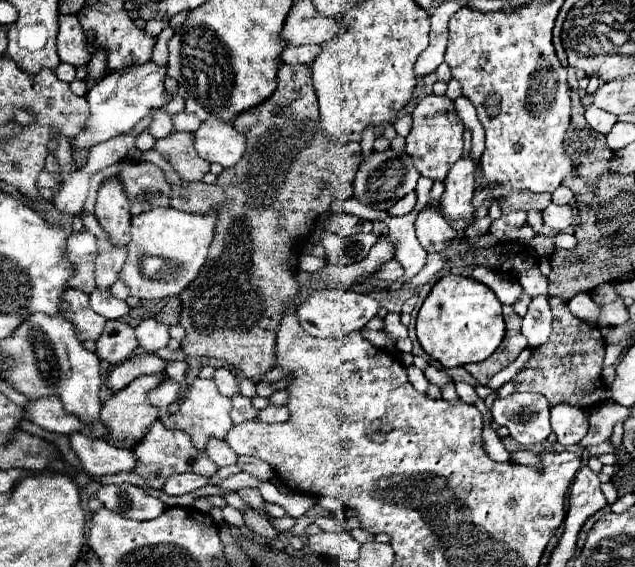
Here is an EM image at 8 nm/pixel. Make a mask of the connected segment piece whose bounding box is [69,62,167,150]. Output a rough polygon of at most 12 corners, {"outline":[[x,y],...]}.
{"outline":[[165,66],[103,76],[73,150],[129,132],[165,104]]}

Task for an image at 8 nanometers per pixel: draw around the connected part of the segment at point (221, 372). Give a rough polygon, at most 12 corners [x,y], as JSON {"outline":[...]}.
{"outline":[[217,368],[215,382],[227,398],[241,394],[237,378]]}

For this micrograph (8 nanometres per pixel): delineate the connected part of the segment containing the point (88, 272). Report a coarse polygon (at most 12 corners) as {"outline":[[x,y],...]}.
{"outline":[[71,232],[67,258],[75,264],[69,288],[95,288],[97,238]]}

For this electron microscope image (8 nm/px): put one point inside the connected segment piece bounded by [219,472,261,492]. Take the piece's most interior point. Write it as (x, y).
(241, 480)

